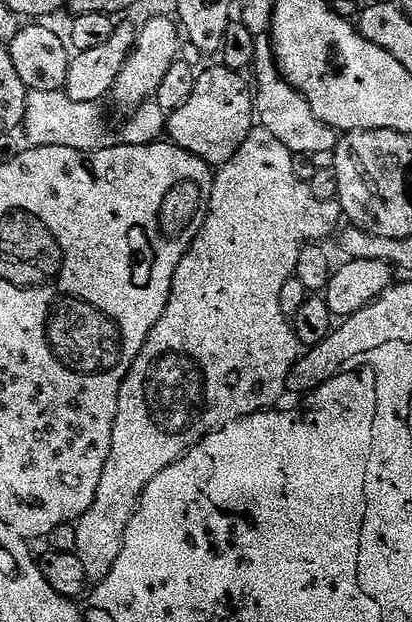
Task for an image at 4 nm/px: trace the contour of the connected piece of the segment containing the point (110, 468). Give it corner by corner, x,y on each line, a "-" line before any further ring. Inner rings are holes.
263,127
253,128
251,135
243,141
242,147
235,153
232,160
221,166
216,174
217,179
215,187
212,189
208,214
204,218
199,235
192,241
188,254
182,259
182,263
178,263
178,271
174,275
172,294
168,300
166,311
162,315
162,319
158,319
154,331
150,331
138,359
132,364
127,379
122,383
122,391
118,399
118,415
114,419
112,446
108,462
102,471
102,483
98,483
98,495
94,499
90,511
86,511
80,516
79,521
75,522
77,529
75,554
78,559
82,559
82,567
86,567
86,575
89,582
92,583
106,579
106,575
110,575
110,567
114,567
114,563
118,563
118,555
122,555
122,543
126,539
126,527
130,527
130,519
140,505
140,496
146,491
146,487
150,487
150,483
154,483
154,479
158,479
158,475
162,475
162,471
166,471
166,467
170,467
188,450
193,449
199,443
204,430
220,425
220,422
224,422
227,418
237,421
242,417
250,416
252,413
271,410
277,404
275,401
283,393
286,393
288,376
301,356
302,346
296,339
293,322
282,313
279,306
279,296
282,294
283,284
295,276
299,255
305,245
323,242
323,237
328,237
336,228
335,233
341,228
342,212
339,204
332,199
320,202
308,190
311,188
305,182
300,181
296,171
294,171
292,152

